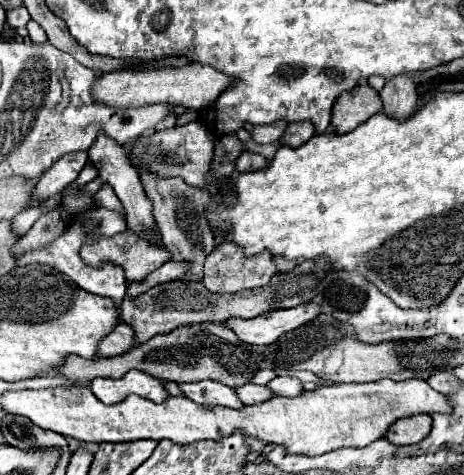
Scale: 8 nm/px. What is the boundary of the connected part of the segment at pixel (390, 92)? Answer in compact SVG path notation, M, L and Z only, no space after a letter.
M401 74L397 78L387 80L379 94L381 94L381 100L383 100L385 114L395 116L399 120L405 120L415 112L417 84L415 84L413 76Z

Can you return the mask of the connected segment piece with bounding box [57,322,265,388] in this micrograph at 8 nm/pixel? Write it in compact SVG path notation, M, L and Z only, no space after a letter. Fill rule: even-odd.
M193 324L193 326L181 326L169 334L153 336L149 342L135 346L131 352L115 358L79 358L69 356L57 372L73 382L91 382L95 376L109 376L109 378L121 378L129 370L141 370L147 372L159 380L173 380L173 382L199 382L199 380L219 380L231 388L247 384L253 380L255 372L259 372L265 366L265 358L261 352L257 352L253 346L243 344L237 334L223 324Z

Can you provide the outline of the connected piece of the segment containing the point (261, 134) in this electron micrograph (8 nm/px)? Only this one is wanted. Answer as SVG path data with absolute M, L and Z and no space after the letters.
M277 120L277 122L265 124L265 126L255 126L251 136L259 144L271 144L271 142L277 142L281 138L281 132L285 132L285 128L287 128L287 122Z

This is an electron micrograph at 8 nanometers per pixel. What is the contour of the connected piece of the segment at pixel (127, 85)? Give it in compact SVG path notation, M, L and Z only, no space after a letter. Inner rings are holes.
M187 64L181 68L149 68L149 70L119 70L119 72L107 72L101 78L97 78L93 86L95 100L117 106L117 108L129 108L129 106L147 106L147 104L183 104L193 110L203 110L215 102L215 98L227 88L229 76L217 72L211 66L201 64Z

